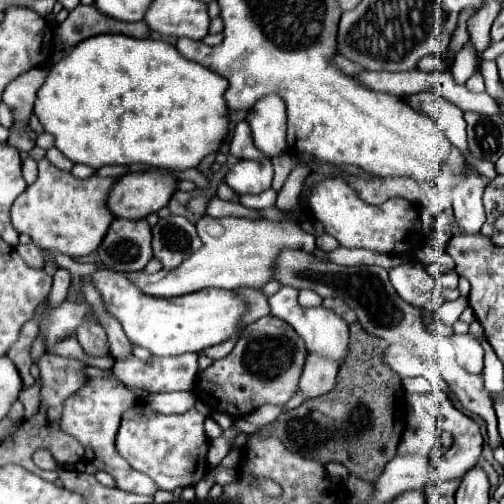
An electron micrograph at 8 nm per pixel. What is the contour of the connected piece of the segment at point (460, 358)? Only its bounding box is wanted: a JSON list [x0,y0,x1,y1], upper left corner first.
[450,334,484,374]

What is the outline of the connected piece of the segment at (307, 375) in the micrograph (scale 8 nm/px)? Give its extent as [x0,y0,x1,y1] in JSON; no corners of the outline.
[298,354,338,400]

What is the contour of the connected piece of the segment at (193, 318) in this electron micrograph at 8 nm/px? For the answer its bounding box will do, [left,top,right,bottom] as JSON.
[90,268,246,356]

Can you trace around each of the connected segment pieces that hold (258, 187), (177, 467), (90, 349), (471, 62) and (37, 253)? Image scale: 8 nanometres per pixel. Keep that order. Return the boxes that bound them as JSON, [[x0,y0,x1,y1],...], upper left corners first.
[[224,160,274,194],[116,400,210,492],[76,322,110,356],[452,42,476,84],[16,242,44,268]]

